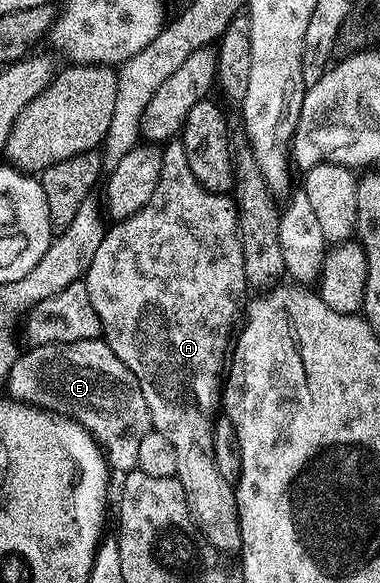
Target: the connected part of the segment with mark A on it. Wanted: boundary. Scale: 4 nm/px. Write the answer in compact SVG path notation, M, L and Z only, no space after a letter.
M173 139L164 146L161 154L161 178L151 199L147 199L147 203L139 211L135 211L124 221L116 222L106 232L83 280L87 295L91 295L91 307L95 307L101 320L104 340L109 342L111 351L115 351L115 355L119 355L122 363L133 372L143 391L143 399L147 399L153 429L167 435L167 439L171 439L171 445L175 447L177 476L185 488L189 512L199 526L199 533L214 545L210 545L214 550L222 554L229 553L232 549L233 552L240 550L241 528L237 526L237 494L230 478L217 470L211 450L215 432L213 408L216 405L218 408L223 397L227 354L231 349L235 326L243 313L245 293L247 294L243 247L239 243L239 223L234 198L224 193L212 193L197 182L187 163L184 140Z

